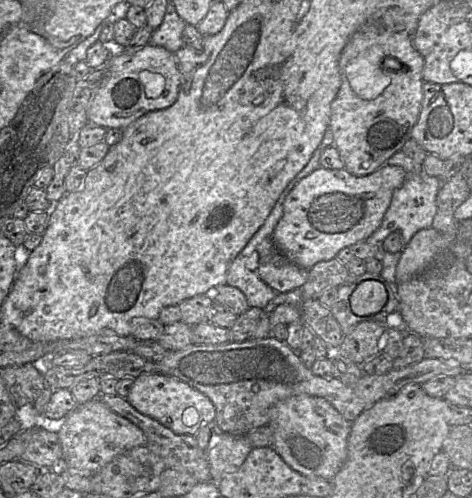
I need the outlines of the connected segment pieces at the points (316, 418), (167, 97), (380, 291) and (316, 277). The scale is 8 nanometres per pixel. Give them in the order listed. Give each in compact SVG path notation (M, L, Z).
M297 395L279 401L270 411L268 425L273 432L272 447L293 470L304 477L331 481L347 459L352 423L324 398Z
M112 47L107 75L88 108L88 122L105 129L126 129L148 112L172 106L181 86L181 72L174 53L164 47Z
M375 280L360 283L350 297L352 312L357 316L369 316L379 313L388 300L385 286Z
M336 257L316 263L308 270L306 283L299 288L303 301L318 299L327 288L345 284L348 275L347 265L342 264Z

